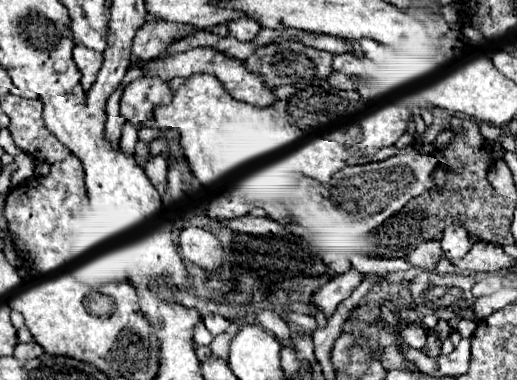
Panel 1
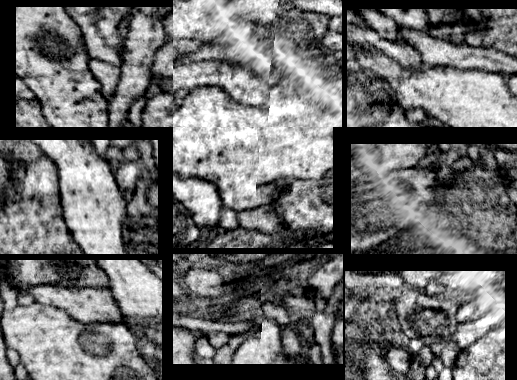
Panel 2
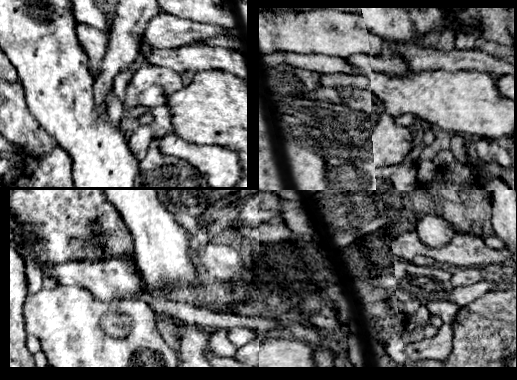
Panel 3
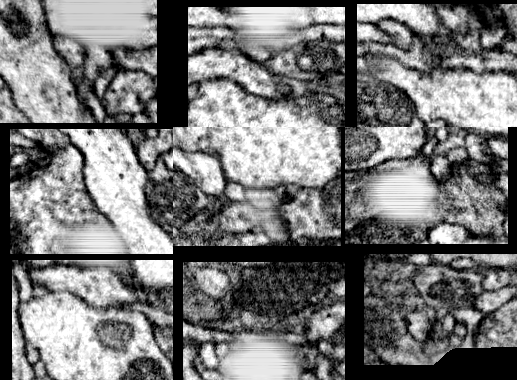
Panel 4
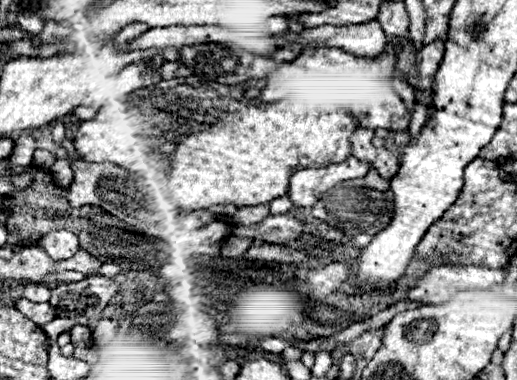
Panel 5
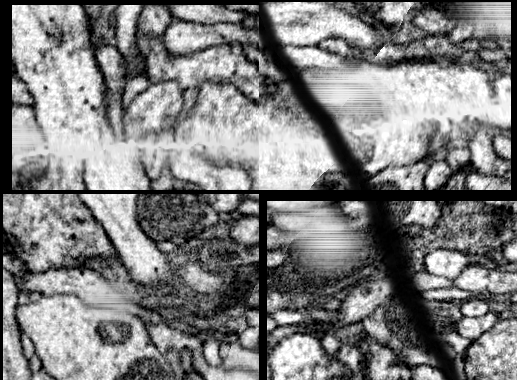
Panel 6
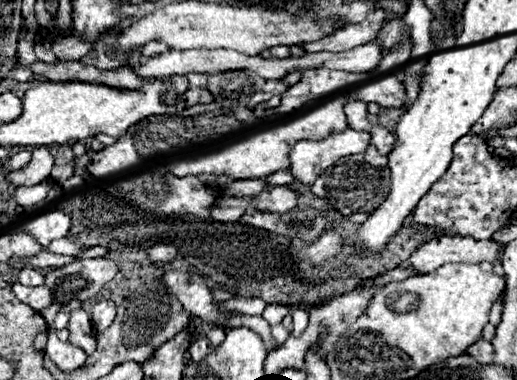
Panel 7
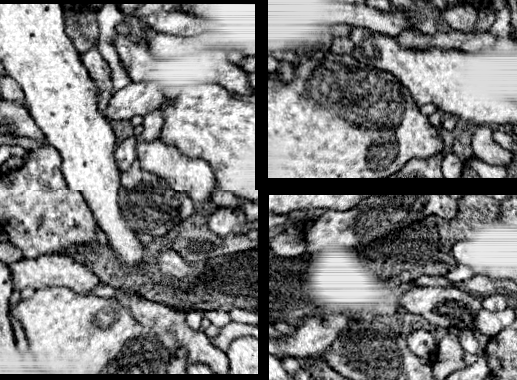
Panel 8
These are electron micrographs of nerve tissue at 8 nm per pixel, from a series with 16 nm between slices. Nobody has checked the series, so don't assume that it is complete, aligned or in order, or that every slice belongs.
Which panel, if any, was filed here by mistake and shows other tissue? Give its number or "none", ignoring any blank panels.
none

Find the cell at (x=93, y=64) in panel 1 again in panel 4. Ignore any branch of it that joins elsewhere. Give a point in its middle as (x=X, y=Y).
(x=72, y=51)

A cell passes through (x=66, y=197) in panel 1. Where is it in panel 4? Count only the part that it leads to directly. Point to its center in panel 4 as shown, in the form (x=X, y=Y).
(x=47, y=213)

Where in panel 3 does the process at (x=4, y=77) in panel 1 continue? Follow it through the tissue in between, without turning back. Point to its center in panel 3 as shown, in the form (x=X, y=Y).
(x=0, y=67)

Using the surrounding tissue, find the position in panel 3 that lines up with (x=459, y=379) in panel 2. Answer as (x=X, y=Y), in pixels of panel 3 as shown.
(x=459, y=333)

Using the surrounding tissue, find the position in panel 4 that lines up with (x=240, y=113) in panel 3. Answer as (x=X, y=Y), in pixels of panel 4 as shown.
(x=237, y=125)

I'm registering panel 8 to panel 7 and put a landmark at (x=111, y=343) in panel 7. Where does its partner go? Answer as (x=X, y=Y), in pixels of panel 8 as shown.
(x=414, y=372)

